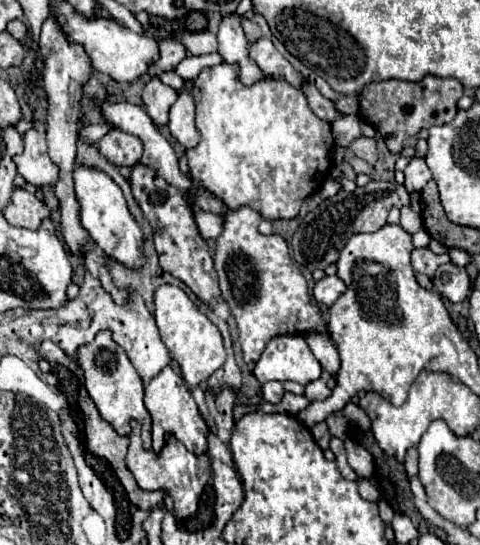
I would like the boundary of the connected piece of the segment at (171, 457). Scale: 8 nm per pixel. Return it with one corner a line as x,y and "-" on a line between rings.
130,422
130,426
132,426
132,432
128,436
130,438
130,446
128,446
128,456
126,456
126,466
134,474
136,484
142,490
162,490
164,488
174,500
172,514
178,520
192,516
196,512
196,508
198,508
198,496
200,496
204,484
208,482
208,478
212,476
208,454
202,454
198,458
192,452
188,452
182,442
178,442
172,436
168,436
168,448
164,448
160,454
154,454
152,450
144,450
142,448
140,424
138,422

